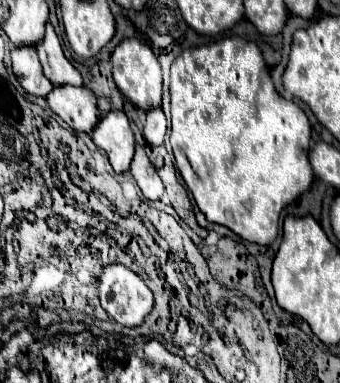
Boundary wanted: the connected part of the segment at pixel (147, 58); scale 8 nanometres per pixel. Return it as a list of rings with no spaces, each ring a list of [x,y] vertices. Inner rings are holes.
[[[128,38],[128,40],[124,40],[116,46],[110,60],[112,60],[112,76],[114,76],[118,90],[132,104],[136,104],[142,110],[152,110],[152,108],[160,106],[160,100],[162,100],[162,70],[160,70],[160,64],[158,64],[154,52],[150,50],[150,46],[146,46],[138,38]]]

